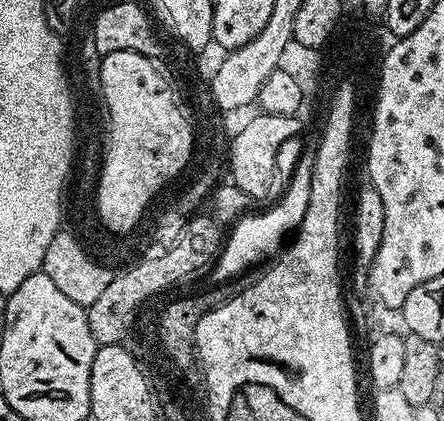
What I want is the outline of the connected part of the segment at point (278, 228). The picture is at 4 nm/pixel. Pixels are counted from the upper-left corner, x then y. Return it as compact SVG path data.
M313 136L306 140L303 150L295 164L289 184L280 200L275 206L263 212L249 212L235 221L228 231L226 240L222 245L221 253L216 263L210 269L210 283L222 284L232 277L262 263L263 259L274 257L290 237L301 225L303 215L307 212L307 203L311 194L311 173L315 166L315 154L319 150L320 137Z

